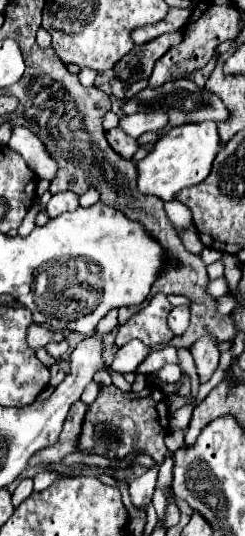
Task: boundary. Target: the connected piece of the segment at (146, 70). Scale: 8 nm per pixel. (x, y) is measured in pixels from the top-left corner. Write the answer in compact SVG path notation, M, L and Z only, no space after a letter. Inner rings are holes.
M176 31L162 35L146 45L136 45L126 57L122 57L122 61L118 61L118 65L114 67L114 77L120 79L124 87L130 87L140 79L148 79L158 57L162 57L170 47L178 45L180 41L182 41L182 33Z

